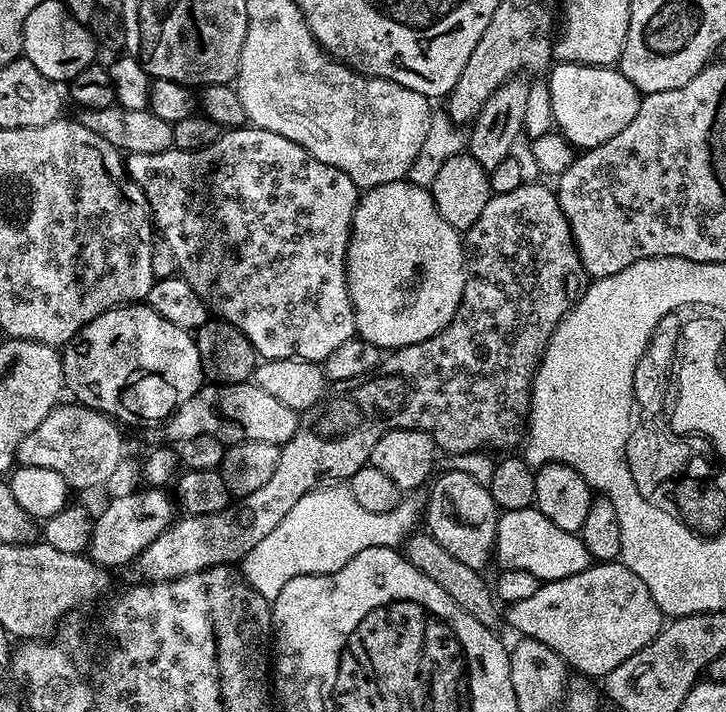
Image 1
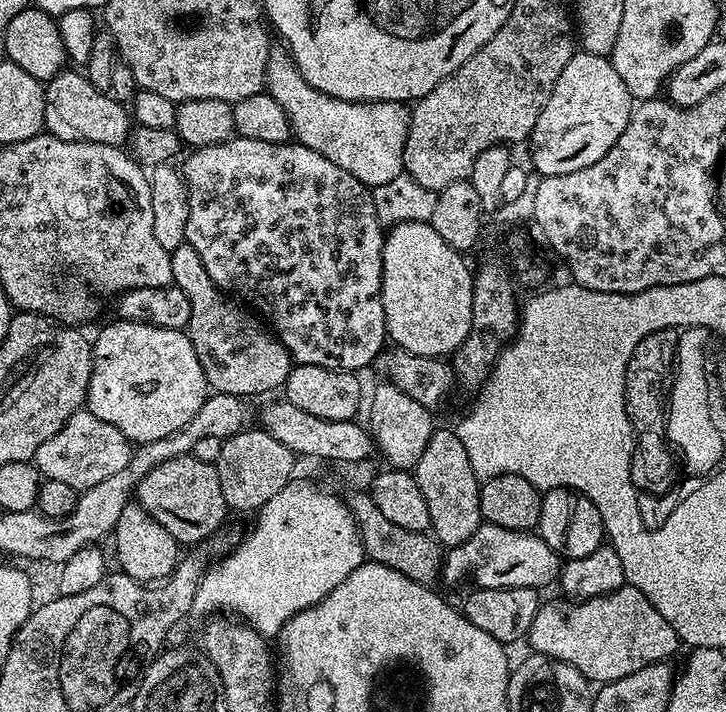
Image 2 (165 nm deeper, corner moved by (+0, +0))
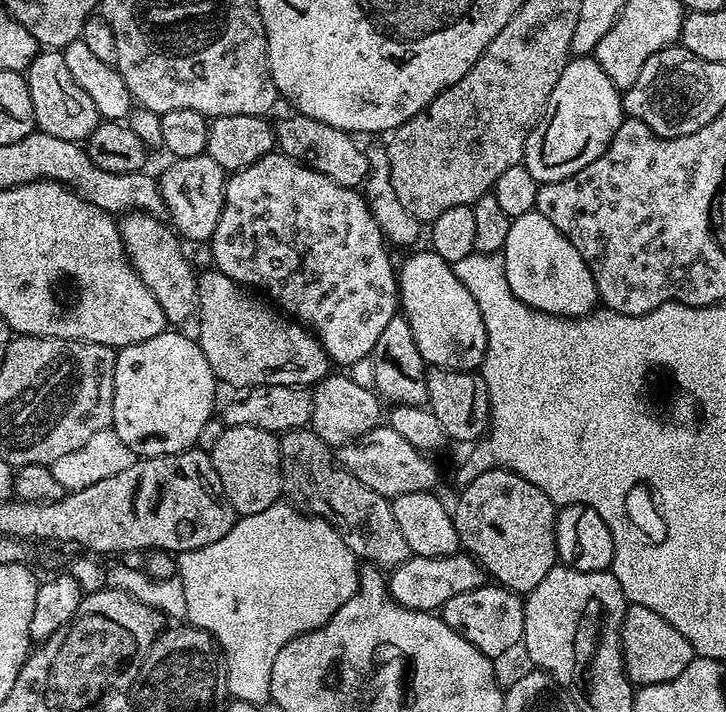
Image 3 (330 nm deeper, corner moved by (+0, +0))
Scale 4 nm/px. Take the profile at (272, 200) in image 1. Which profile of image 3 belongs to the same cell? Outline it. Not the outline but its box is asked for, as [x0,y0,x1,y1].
[210,150,398,364]

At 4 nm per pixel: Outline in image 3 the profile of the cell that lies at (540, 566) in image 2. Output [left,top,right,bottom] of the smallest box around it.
[386,554,486,612]

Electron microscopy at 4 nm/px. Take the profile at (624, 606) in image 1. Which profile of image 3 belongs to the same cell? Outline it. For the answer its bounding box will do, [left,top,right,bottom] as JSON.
[620,605,694,686]

